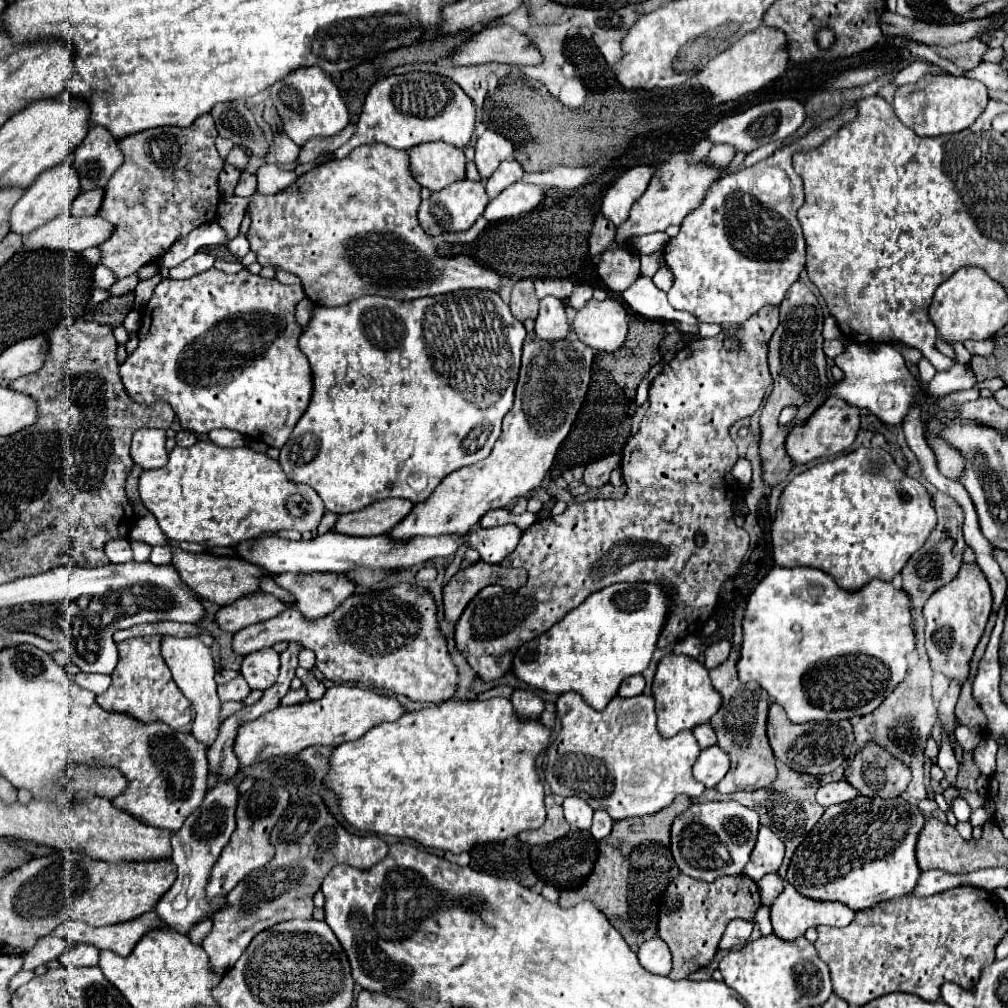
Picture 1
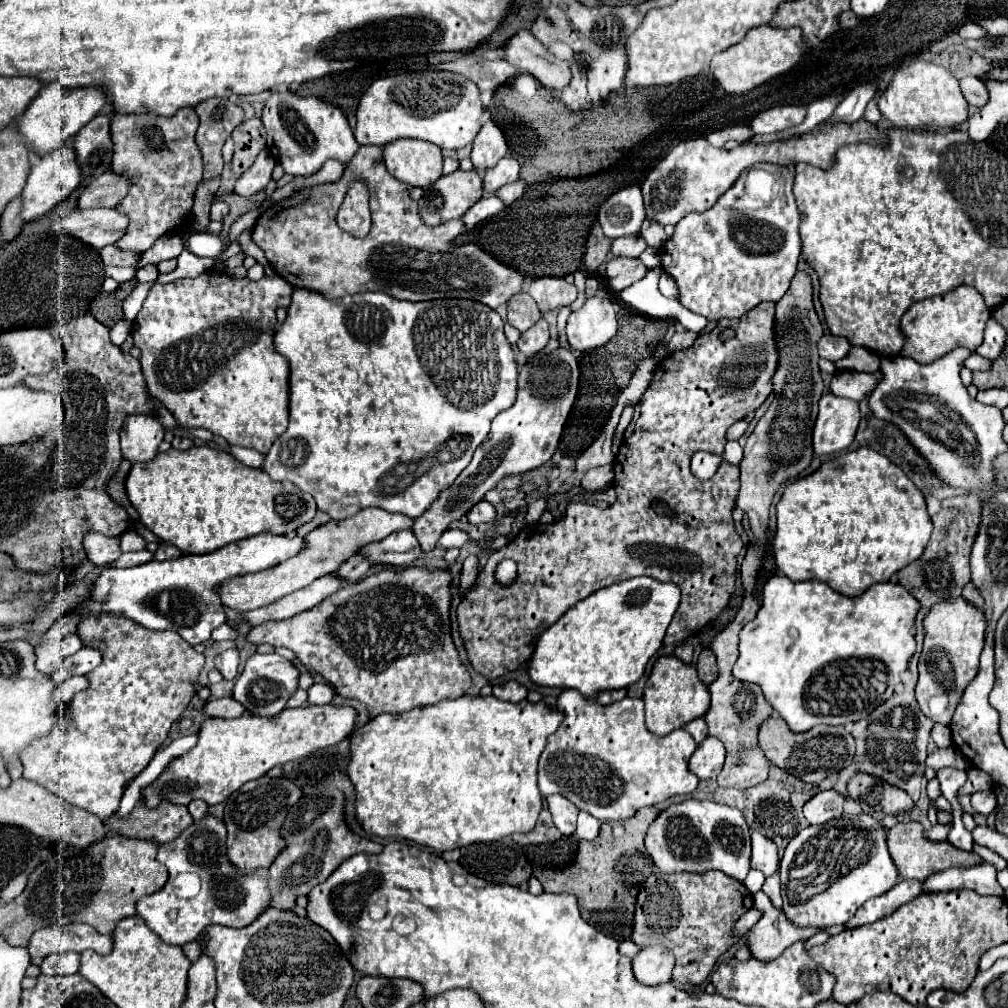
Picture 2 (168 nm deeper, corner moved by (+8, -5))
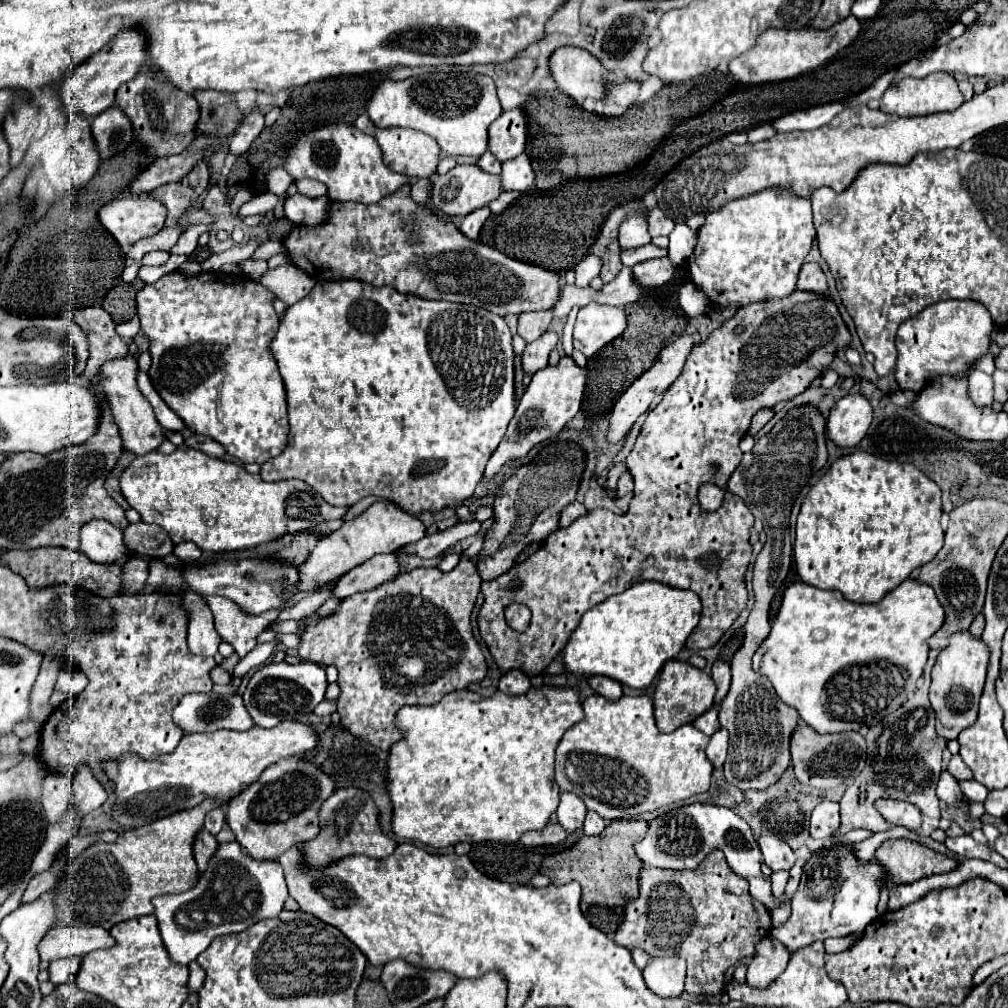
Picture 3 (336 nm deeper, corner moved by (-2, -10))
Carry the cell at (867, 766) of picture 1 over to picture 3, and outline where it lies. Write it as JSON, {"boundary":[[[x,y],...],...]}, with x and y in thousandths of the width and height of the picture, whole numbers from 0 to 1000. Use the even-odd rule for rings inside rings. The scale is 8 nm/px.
{"boundary":[[[874,793],[870,795],[870,805],[878,811],[882,818],[894,818],[904,824],[910,824],[914,820],[914,805],[912,801],[900,797],[900,795],[886,795],[886,793]]]}

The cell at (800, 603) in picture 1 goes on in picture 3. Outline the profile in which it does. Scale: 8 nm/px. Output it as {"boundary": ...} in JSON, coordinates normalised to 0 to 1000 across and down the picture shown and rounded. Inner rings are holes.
{"boundary":[[[900,574],[896,576],[896,580],[892,580],[892,584],[886,584],[880,592],[876,592],[876,596],[868,598],[868,600],[854,600],[854,598],[844,598],[840,596],[836,590],[832,590],[832,586],[814,586],[811,582],[805,582],[797,576],[787,578],[785,582],[781,582],[781,586],[777,588],[777,598],[773,604],[773,610],[765,622],[763,632],[759,634],[759,638],[751,644],[749,652],[747,652],[747,664],[755,670],[759,670],[765,680],[769,682],[771,689],[785,701],[789,701],[793,705],[793,711],[805,719],[811,727],[834,727],[834,725],[852,725],[854,721],[864,721],[870,719],[876,711],[880,711],[882,707],[886,707],[888,703],[892,703],[900,689],[906,688],[910,684],[910,674],[916,668],[916,662],[920,658],[920,648],[922,648],[922,632],[936,620],[938,616],[938,606],[934,602],[934,598],[928,592],[928,586],[920,580],[914,578],[910,574]]]}

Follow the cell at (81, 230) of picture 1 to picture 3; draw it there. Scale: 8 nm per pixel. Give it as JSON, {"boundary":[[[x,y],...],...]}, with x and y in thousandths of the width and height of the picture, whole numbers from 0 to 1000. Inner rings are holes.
{"boundary":[[[146,191],[128,193],[104,203],[98,217],[118,243],[128,247],[138,237],[150,235],[164,225],[166,205]]]}

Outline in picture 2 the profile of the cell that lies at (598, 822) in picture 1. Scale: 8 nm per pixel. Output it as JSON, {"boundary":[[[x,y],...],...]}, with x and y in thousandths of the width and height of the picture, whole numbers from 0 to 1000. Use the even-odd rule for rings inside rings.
{"boundary":[[[574,806],[574,813],[572,813],[572,831],[576,833],[590,833],[594,827],[594,819],[596,815],[588,810],[584,810],[582,806]]]}

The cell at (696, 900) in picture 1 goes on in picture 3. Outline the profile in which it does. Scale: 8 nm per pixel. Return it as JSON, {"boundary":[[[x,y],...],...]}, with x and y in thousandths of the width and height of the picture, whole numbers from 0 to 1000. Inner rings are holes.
{"boundary":[[[707,842],[699,854],[686,864],[636,860],[634,888],[618,900],[620,912],[610,924],[608,934],[622,941],[638,941],[646,949],[678,949],[682,953],[680,983],[686,987],[713,987],[719,981],[719,965],[725,957],[749,949],[749,938],[765,924],[765,908],[743,888],[743,876],[725,864],[715,842]]]}

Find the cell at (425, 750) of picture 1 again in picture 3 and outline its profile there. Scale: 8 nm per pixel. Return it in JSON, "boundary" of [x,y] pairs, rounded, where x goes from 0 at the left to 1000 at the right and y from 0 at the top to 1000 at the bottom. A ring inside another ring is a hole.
{"boundary":[[[527,682],[525,689],[503,689],[499,686],[491,686],[487,691],[479,691],[471,686],[465,684],[457,684],[457,686],[449,686],[443,688],[434,699],[422,701],[422,699],[408,699],[408,701],[400,701],[394,707],[394,719],[404,727],[404,731],[396,737],[392,737],[386,743],[386,787],[388,787],[388,795],[390,795],[390,824],[396,830],[402,832],[412,832],[418,834],[422,838],[428,840],[445,840],[451,838],[455,834],[465,834],[465,836],[477,836],[477,834],[497,834],[497,836],[511,836],[515,834],[515,830],[521,824],[529,824],[529,822],[539,822],[539,818],[543,818],[547,807],[551,807],[553,799],[555,799],[555,779],[551,775],[551,765],[549,765],[549,755],[551,755],[551,743],[553,737],[557,735],[559,727],[568,721],[570,717],[574,717],[578,713],[578,701],[574,695],[574,682]]]}

